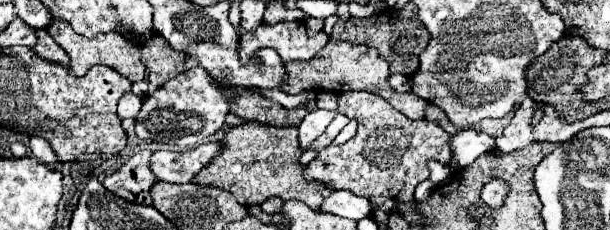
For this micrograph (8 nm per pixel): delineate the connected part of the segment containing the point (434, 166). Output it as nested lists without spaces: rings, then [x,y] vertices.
[[[430,160],[430,162],[428,162],[428,170],[430,170],[430,180],[432,180],[436,186],[448,182],[450,176],[452,176],[452,170],[448,168],[448,164],[440,164],[438,160]]]

